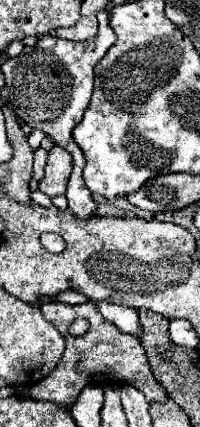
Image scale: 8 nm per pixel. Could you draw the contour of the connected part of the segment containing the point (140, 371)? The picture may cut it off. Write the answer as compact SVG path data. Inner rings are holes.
M48 302L48 304L42 304L42 314L66 338L66 350L64 350L60 366L56 366L56 370L48 378L40 380L36 386L26 390L28 398L46 400L46 402L52 402L60 408L70 408L70 406L74 406L74 402L84 386L88 386L88 384L102 384L104 386L104 384L114 382L114 386L132 384L134 388L144 392L144 396L150 402L164 404L168 400L166 390L152 376L152 370L150 370L146 352L140 346L140 340L136 336L130 336L130 334L116 330L116 326L110 326L110 322L100 318L100 312L94 302L86 302L86 304L78 304L78 306L66 306L62 302ZM76 318L84 318L90 324L90 328L84 336L70 336L68 334L68 328Z

